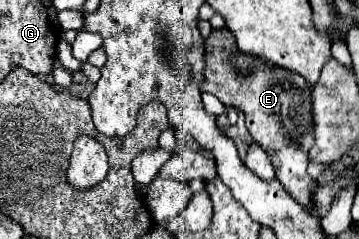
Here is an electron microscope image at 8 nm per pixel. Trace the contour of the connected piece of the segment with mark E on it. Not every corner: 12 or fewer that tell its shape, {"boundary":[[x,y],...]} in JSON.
{"boundary":[[227,28],[205,40],[201,92],[245,114],[275,178],[305,210],[315,180],[311,90],[259,62],[247,78]]}

